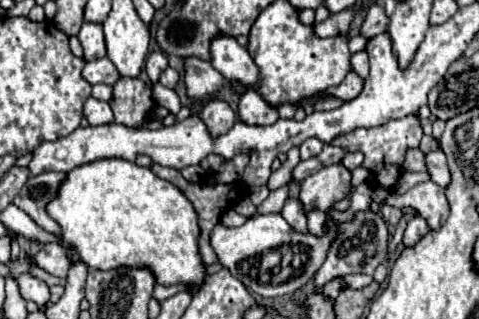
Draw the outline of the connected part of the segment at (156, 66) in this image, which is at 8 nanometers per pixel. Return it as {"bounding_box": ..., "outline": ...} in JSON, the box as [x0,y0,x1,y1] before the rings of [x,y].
{"bounding_box":[146,51,168,83],"outline":[[[154,51],[154,53],[148,55],[148,59],[146,59],[146,73],[152,79],[152,83],[158,83],[158,75],[166,67],[168,67],[168,61],[166,61],[166,57],[160,51]]]}

